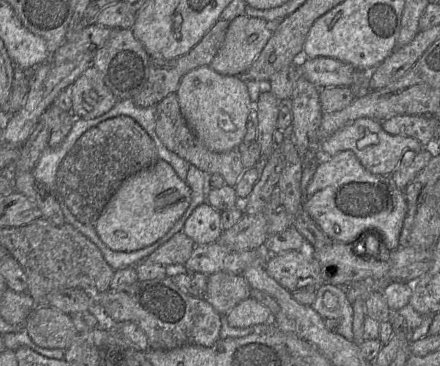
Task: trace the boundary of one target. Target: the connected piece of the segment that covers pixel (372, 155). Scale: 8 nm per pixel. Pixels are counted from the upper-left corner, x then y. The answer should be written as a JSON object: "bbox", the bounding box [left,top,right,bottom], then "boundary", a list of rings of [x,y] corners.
{"bbox":[319,118,423,176],"boundary":[[[359,118],[344,125],[330,137],[322,140],[319,145],[319,150],[329,156],[350,150],[369,172],[383,176],[390,176],[393,173],[405,152],[419,152],[422,149],[423,146],[415,138],[391,135],[383,129],[380,121],[371,118]]]}

